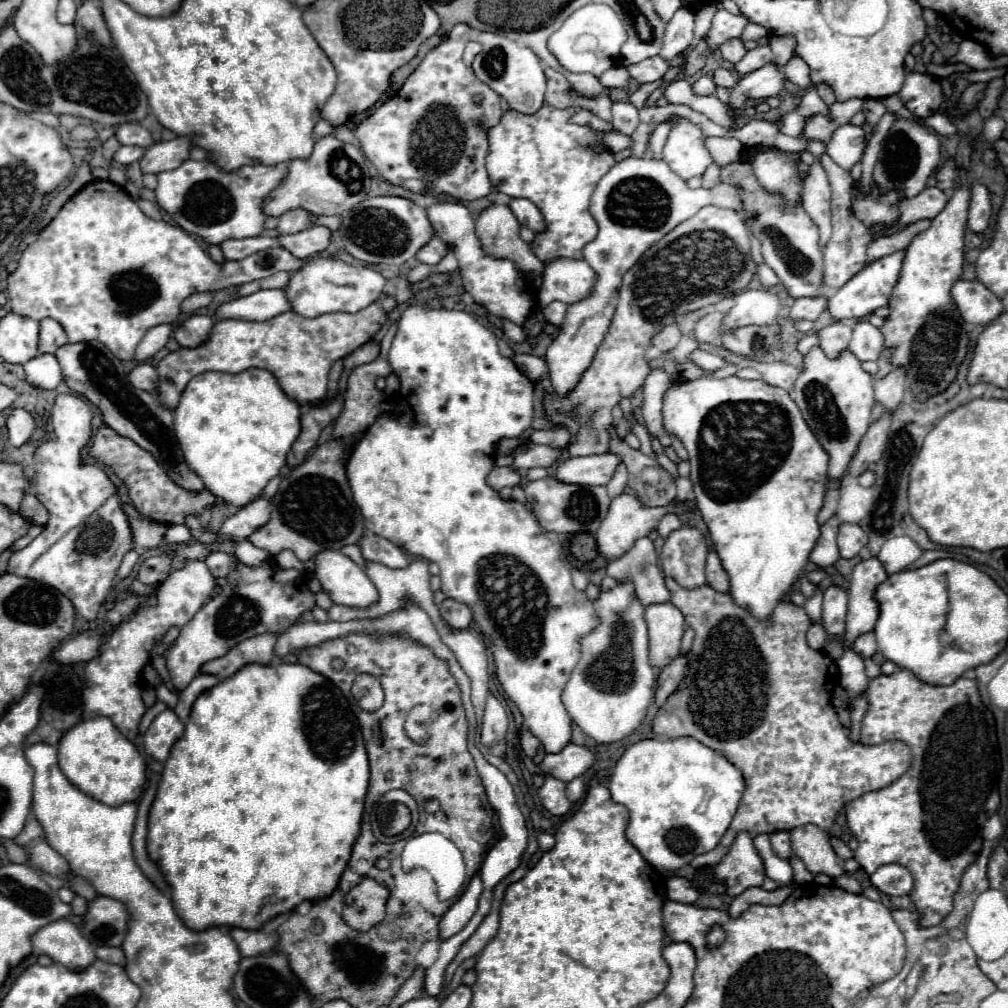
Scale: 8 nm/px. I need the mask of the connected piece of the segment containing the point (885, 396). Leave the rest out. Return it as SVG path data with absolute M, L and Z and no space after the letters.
M895 367L887 377L875 381L875 399L885 407L885 411L893 411L901 403L903 393L907 389L905 379L905 369Z

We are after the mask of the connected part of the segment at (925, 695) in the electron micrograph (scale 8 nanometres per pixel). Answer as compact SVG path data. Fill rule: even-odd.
M899 669L893 675L879 675L871 679L867 689L861 743L879 745L883 741L907 743L911 747L913 761L909 771L889 787L865 793L845 805L847 825L859 841L855 859L869 875L887 863L907 867L915 879L915 887L909 897L919 911L919 927L939 925L953 907L953 895L959 889L961 875L981 851L981 829L987 817L999 807L999 753L995 721L991 711L981 703L981 697L977 715L977 683L973 679L959 677L951 685L929 685L919 681L911 671Z

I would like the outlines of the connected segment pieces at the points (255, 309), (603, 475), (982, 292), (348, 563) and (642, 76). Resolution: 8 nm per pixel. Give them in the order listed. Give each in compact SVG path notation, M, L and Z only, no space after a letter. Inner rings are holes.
M261 289L247 297L233 299L219 307L221 319L243 319L243 321L267 321L291 309L285 289Z
M613 453L591 457L569 457L555 469L555 479L573 485L607 485L621 459Z
M957 281L951 289L951 299L961 319L975 325L987 325L1003 311L1001 301L979 281Z
M321 551L313 557L315 577L337 605L369 607L377 601L377 589L365 571L339 551Z
M651 57L651 59L645 59L641 63L635 63L635 65L629 65L627 67L631 77L639 83L651 83L651 81L657 81L661 79L667 69L669 69L669 63L661 57Z

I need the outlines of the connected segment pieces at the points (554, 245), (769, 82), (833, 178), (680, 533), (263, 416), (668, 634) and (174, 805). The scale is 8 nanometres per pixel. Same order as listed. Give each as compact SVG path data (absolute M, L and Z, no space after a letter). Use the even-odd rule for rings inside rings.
M543 105L533 115L503 111L499 123L487 131L489 155L485 157L491 185L509 195L533 201L545 217L547 229L535 235L533 251L543 263L557 257L581 259L583 247L597 235L597 223L589 213L589 199L599 179L615 165L599 131L571 123L571 109Z
M767 63L765 67L751 71L731 89L731 105L739 107L747 99L767 99L777 95L785 85L785 73L775 63Z
M821 155L821 165L827 171L827 177L831 181L831 191L833 191L833 199L831 199L831 225L833 225L833 235L825 245L825 285L829 287L843 287L853 275L857 275L869 261L867 261L867 245L875 239L873 233L853 215L851 211L851 189L853 189L853 179L849 175L849 171L837 167L837 163L833 163L833 159L829 159L829 155Z
M683 525L673 531L661 549L661 567L667 577L673 577L681 587L705 585L707 543L699 529Z
M247 369L235 375L205 371L187 383L179 405L173 409L175 435L179 439L185 461L205 481L205 487L217 499L223 499L235 507L243 507L259 497L269 479L279 475L287 453L291 451L291 445L301 431L299 417L299 405L281 391L277 379L265 369Z
M657 603L645 609L645 621L649 627L649 663L665 667L679 655L685 619L675 605Z
M249 663L241 667L235 675L219 681L209 691L203 691L191 707L189 721L185 725L183 737L171 747L169 759L165 761L157 797L149 811L149 857L157 861L167 883L171 885L171 899L177 915L191 929L207 927L241 927L241 929L261 929L269 919L293 911L301 901L317 901L329 897L347 867L351 857L351 847L361 829L363 801L369 787L369 759L365 751L365 741L361 735L359 721L337 685L333 685L323 675L301 663Z

